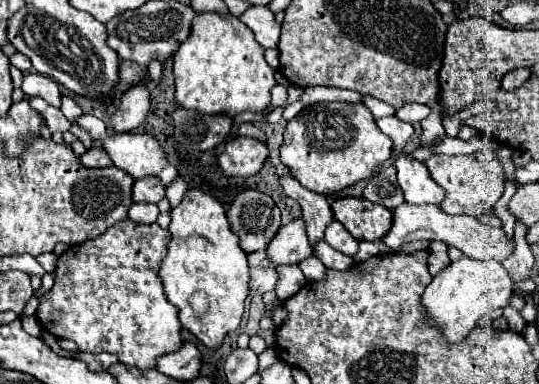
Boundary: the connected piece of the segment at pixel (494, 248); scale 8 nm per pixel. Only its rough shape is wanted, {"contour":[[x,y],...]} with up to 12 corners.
{"contour":[[437,204],[393,210],[383,238],[399,250],[441,240],[477,260],[503,262],[513,250],[501,228],[453,216]]}

